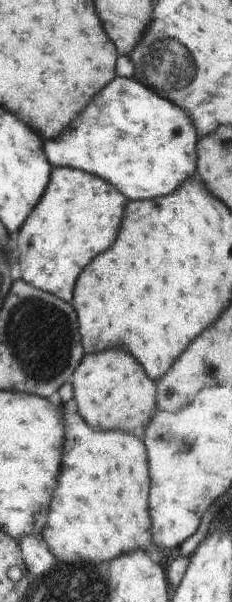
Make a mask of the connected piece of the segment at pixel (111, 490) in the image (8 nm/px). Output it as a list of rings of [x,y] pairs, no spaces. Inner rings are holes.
[[[66,412],[66,468],[62,468],[62,484],[58,484],[58,492],[54,492],[54,504],[50,504],[48,522],[41,532],[42,538],[47,542],[50,552],[55,556],[58,562],[72,562],[72,558],[76,560],[86,560],[86,562],[94,562],[94,564],[100,564],[101,562],[110,562],[114,558],[118,558],[120,554],[126,554],[126,552],[132,552],[136,548],[146,548],[153,542],[150,542],[150,516],[148,516],[149,510],[149,488],[151,483],[149,464],[147,457],[147,450],[144,448],[142,436],[124,431],[102,431],[94,430],[90,428],[78,414],[70,414]]]

